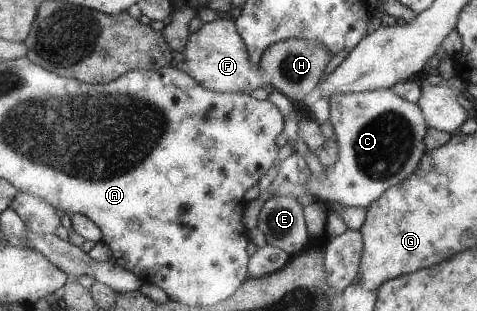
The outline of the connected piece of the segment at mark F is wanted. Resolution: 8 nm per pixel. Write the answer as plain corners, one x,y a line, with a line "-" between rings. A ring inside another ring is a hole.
218,18
208,22
191,34
187,49
183,52
183,68
201,83
205,89
217,93
253,93
270,82
260,64
251,61
249,48
233,20

